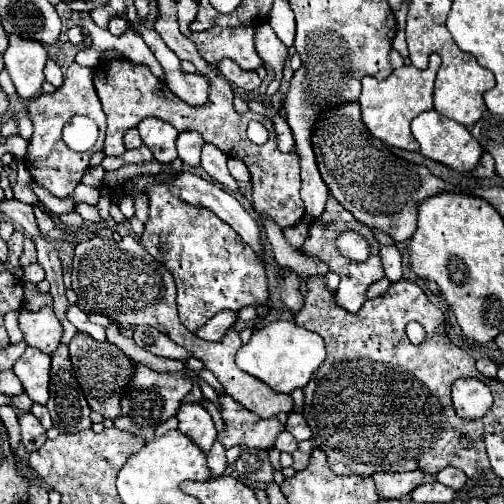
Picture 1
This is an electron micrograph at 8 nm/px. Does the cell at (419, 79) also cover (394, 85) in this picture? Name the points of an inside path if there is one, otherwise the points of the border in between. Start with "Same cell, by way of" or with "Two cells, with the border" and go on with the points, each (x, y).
Same cell, by way of (407, 82)

